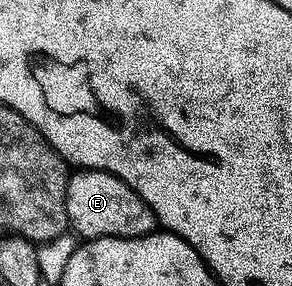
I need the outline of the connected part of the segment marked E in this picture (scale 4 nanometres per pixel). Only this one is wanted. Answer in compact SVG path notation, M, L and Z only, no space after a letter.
M81 169L70 174L67 213L70 228L85 241L142 239L144 235L154 234L159 227L157 214L147 205L147 201L143 201L143 197L139 197L139 193L131 189L131 185L106 171Z

